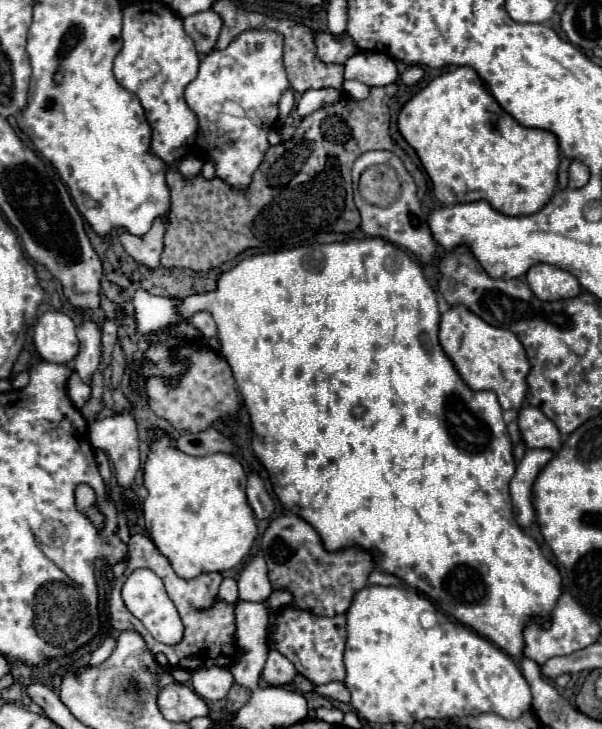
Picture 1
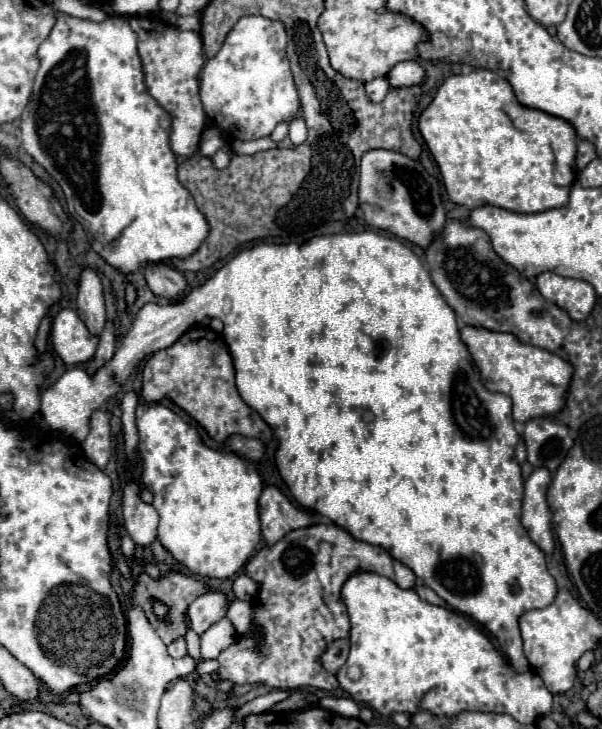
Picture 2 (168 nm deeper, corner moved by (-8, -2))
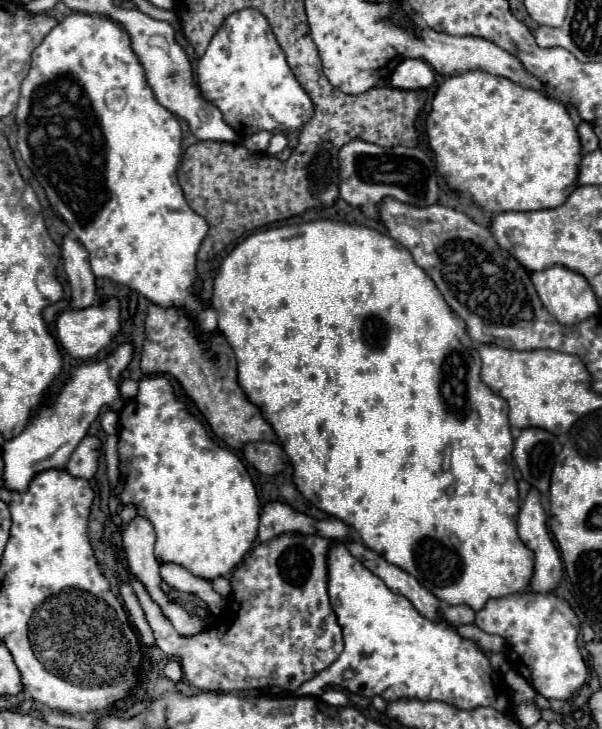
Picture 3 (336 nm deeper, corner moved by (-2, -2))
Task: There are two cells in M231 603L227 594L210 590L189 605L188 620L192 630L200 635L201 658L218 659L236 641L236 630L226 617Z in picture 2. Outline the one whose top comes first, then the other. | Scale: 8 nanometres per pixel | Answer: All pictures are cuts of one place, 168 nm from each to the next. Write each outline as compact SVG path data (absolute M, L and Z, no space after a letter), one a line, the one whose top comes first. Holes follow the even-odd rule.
M210 590L207 594L202 594L189 605L190 627L198 635L205 633L206 629L226 617L226 609L229 609L231 603L227 594L220 591Z
M227 619L218 620L205 633L200 634L200 655L205 660L218 659L219 654L236 641L236 630Z

